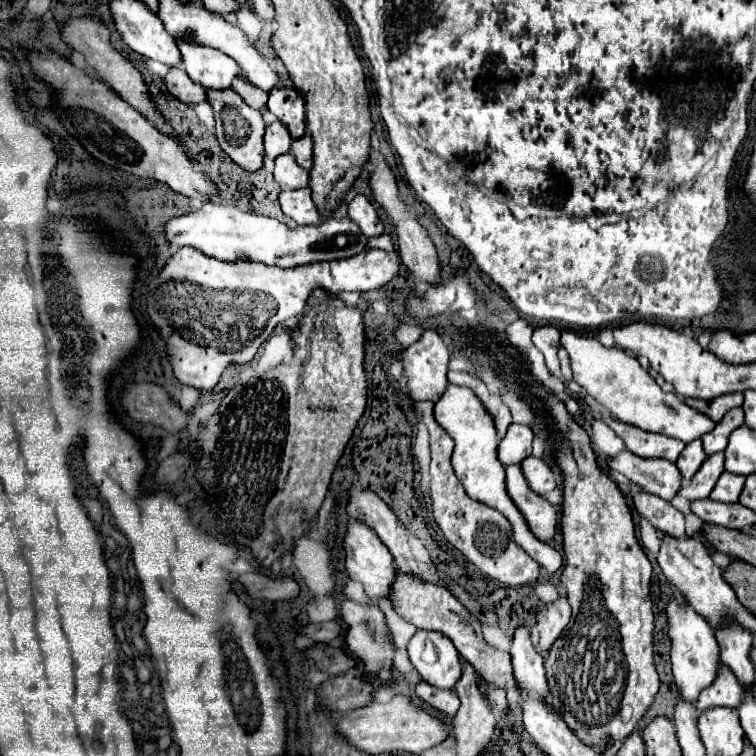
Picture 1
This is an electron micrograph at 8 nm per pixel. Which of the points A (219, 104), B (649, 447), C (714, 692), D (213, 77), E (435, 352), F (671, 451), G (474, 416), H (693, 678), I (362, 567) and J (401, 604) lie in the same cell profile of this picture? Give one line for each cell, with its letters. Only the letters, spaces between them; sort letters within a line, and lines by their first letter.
A
B F
C
D
E
G
H
I
J

